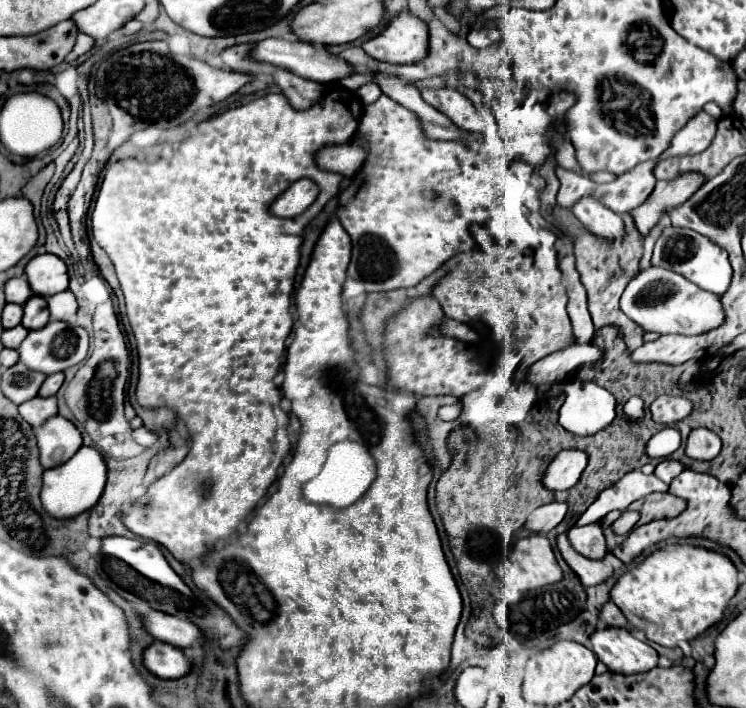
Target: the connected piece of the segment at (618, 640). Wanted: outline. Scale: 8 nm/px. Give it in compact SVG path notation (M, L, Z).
M601 628L591 634L593 652L613 674L639 674L657 666L657 652L623 628Z

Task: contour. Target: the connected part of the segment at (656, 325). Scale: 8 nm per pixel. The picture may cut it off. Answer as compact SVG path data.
M657 266L641 270L627 284L621 296L621 310L633 322L637 322L645 332L659 332L659 334L693 336L717 328L723 322L723 308L717 294L705 292L693 282L687 282L683 276Z

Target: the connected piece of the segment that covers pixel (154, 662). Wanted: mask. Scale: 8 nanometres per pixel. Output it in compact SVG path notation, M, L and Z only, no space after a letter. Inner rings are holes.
M155 642L145 650L145 666L159 678L183 678L191 670L191 662L185 658L181 648L165 642Z

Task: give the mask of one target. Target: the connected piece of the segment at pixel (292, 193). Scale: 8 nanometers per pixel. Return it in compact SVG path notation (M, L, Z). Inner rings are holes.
M302 178L293 182L287 192L283 192L271 206L271 212L281 218L295 218L303 214L315 202L319 194L319 186L309 178Z

